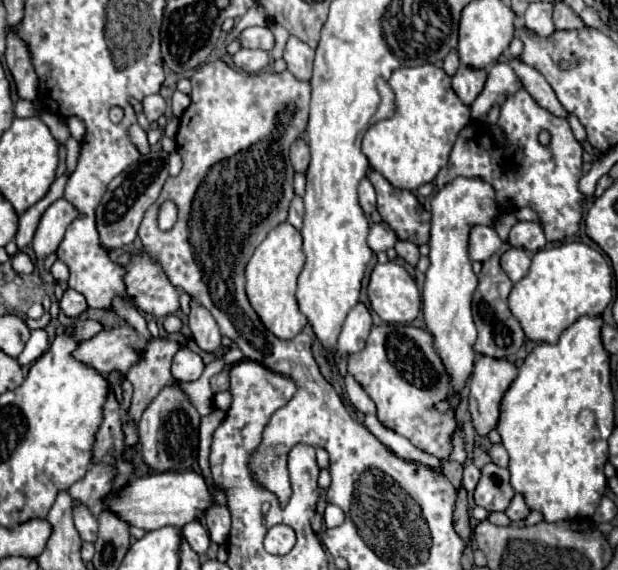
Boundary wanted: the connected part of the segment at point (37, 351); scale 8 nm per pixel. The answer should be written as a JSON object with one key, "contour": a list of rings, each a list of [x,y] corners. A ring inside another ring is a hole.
{"contour":[[[33,330],[31,332],[31,338],[29,342],[25,344],[25,350],[19,354],[17,362],[19,366],[25,366],[25,364],[31,364],[35,358],[41,356],[41,352],[45,350],[45,330]]]}

